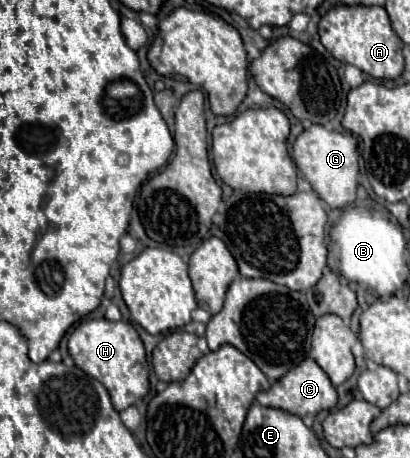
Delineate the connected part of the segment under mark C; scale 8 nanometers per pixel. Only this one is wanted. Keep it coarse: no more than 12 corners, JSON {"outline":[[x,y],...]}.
{"outline":[[312,358],[288,370],[262,406],[302,418],[334,408],[336,388]]}

